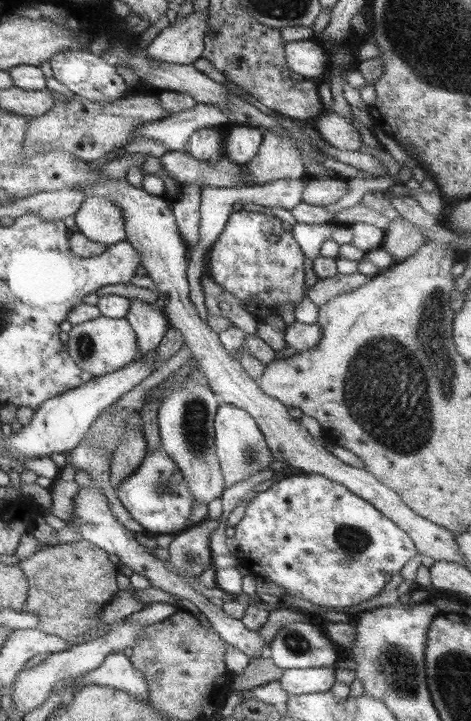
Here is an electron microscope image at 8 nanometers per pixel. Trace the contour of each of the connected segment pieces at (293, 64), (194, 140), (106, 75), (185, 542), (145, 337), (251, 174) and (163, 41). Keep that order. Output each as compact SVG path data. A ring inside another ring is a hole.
M317 38L284 43L284 56L288 68L307 79L328 71L330 56Z
M225 126L202 128L190 136L190 142L183 152L195 160L209 162L217 158L219 148L223 148L225 132Z
M80 49L68 52L60 52L52 55L48 59L50 66L54 72L54 78L59 80L78 95L92 102L116 101L125 96L128 89L122 76L118 74L117 66L111 66L102 59L101 56L91 53L90 50L82 51Z
M220 518L202 522L175 535L167 547L168 562L184 574L199 576L213 564L213 552L209 547L210 532L218 528Z
M134 298L128 299L130 310L125 319L131 324L138 338L139 354L146 354L162 342L169 328L168 318L163 308L155 308L154 304Z
M264 133L256 157L241 168L241 176L245 177L247 186L306 177L303 158L294 140L271 133Z
M210 6L205 10L193 8L193 12L176 20L176 24L164 28L144 51L146 58L168 64L193 64L202 56L204 33L208 29Z

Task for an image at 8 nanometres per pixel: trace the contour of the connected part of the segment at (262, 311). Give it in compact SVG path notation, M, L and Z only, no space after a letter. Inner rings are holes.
M245 209L233 212L207 254L207 274L222 289L234 294L257 321L280 316L282 304L296 307L306 294L304 253L286 224L272 214ZM269 234L277 234L279 240L270 242Z

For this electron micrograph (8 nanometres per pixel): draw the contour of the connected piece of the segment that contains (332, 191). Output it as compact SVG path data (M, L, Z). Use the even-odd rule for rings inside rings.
M348 178L309 180L302 192L302 201L313 206L325 207L335 204L348 190Z

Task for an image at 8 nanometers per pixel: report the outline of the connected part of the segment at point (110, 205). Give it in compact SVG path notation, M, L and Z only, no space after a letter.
M87 198L75 215L75 225L96 243L112 245L126 240L123 212L111 200Z

